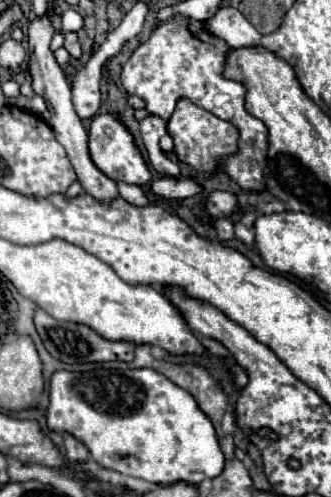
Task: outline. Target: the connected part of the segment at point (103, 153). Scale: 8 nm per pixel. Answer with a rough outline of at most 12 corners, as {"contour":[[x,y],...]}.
{"contour":[[115,113],[93,117],[91,159],[113,181],[151,179]]}

